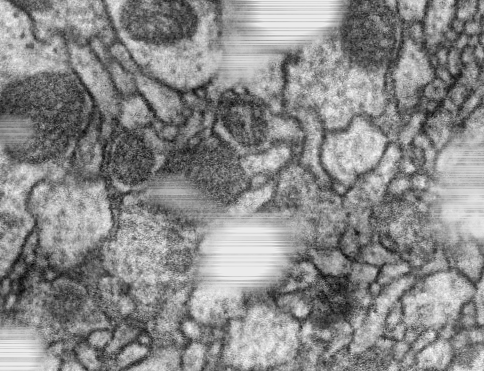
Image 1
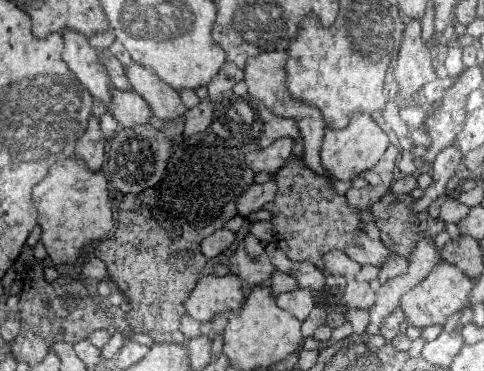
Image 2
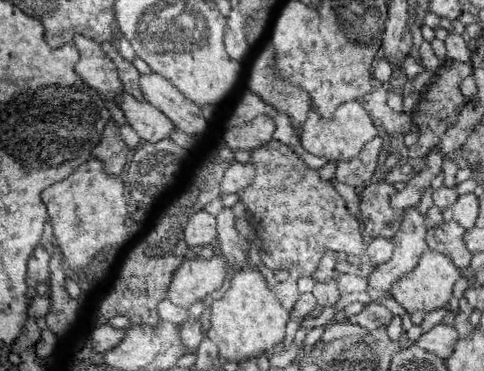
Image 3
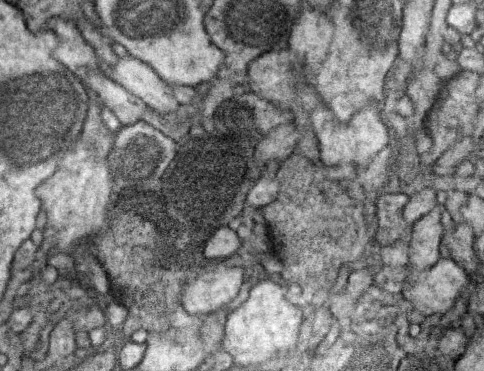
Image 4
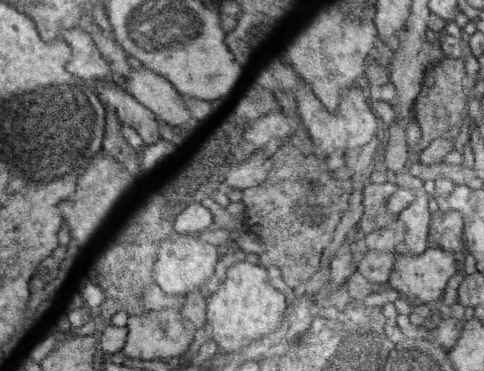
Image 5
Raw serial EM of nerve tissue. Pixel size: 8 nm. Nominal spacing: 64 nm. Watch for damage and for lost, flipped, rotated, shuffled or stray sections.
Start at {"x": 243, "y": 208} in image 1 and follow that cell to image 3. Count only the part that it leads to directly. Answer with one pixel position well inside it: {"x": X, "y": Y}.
{"x": 242, "y": 174}

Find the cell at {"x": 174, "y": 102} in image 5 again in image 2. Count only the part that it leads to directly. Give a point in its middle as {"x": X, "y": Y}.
{"x": 165, "y": 103}

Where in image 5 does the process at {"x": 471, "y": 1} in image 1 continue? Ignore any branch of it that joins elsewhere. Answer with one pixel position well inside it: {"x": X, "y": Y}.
{"x": 443, "y": 6}

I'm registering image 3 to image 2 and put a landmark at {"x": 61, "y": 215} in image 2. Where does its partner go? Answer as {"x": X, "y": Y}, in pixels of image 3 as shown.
{"x": 71, "y": 222}

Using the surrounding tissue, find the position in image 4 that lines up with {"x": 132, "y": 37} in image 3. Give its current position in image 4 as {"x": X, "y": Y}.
{"x": 113, "y": 23}

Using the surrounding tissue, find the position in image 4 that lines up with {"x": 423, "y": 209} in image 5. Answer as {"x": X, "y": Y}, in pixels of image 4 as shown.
{"x": 436, "y": 220}

